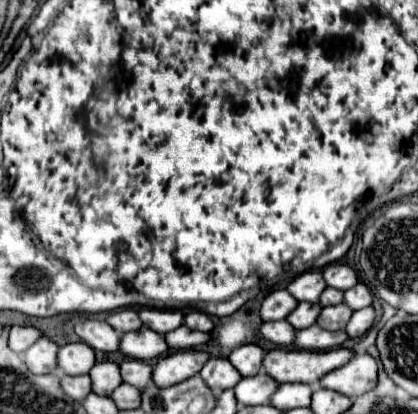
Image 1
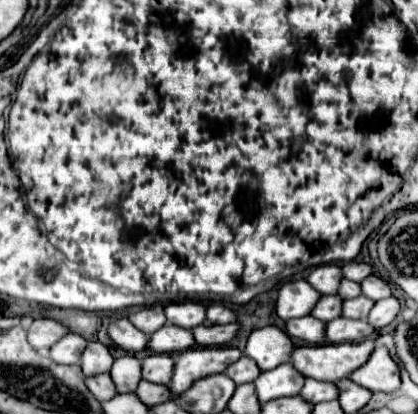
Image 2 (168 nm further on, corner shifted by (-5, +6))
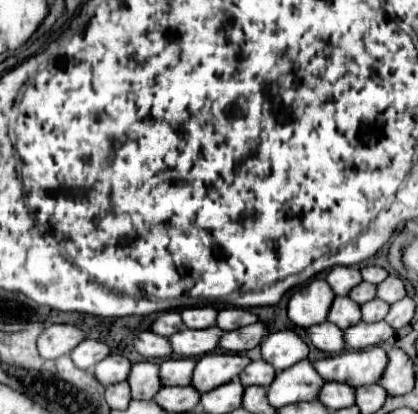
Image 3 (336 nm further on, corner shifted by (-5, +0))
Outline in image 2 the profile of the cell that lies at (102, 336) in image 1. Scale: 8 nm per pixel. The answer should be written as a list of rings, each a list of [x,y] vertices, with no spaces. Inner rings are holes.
[[[116,319],[108,325],[110,339],[124,351],[142,351],[146,349],[146,335],[138,331],[128,319]]]

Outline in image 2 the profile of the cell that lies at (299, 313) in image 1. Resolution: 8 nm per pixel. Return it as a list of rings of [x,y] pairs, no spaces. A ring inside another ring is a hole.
[[[324,295],[318,299],[318,303],[314,305],[310,315],[326,323],[326,321],[332,321],[340,315],[340,305],[342,305],[342,299],[338,295],[328,295],[328,297]]]

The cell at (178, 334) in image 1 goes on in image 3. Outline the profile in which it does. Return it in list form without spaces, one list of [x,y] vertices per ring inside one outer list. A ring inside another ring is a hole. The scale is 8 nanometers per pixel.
[[[264,323],[246,325],[242,329],[224,333],[224,337],[220,339],[220,349],[230,351],[230,353],[244,353],[260,345],[266,335],[268,335],[268,327]]]

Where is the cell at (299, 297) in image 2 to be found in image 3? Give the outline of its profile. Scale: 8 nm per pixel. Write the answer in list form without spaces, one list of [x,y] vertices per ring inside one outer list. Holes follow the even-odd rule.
[[[312,279],[306,289],[296,291],[288,301],[288,317],[304,329],[318,325],[326,321],[326,311],[330,311],[334,297],[334,291],[330,291],[324,279]]]

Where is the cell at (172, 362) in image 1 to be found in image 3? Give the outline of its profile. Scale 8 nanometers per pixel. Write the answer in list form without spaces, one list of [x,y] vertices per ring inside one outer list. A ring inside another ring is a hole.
[[[208,353],[198,359],[192,385],[200,393],[212,391],[214,387],[238,377],[248,363],[250,359],[242,353]]]

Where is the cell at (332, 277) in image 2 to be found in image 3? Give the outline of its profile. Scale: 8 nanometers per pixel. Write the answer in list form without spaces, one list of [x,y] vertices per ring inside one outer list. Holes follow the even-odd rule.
[[[334,267],[326,275],[326,281],[330,283],[336,295],[348,295],[362,281],[360,267]]]

